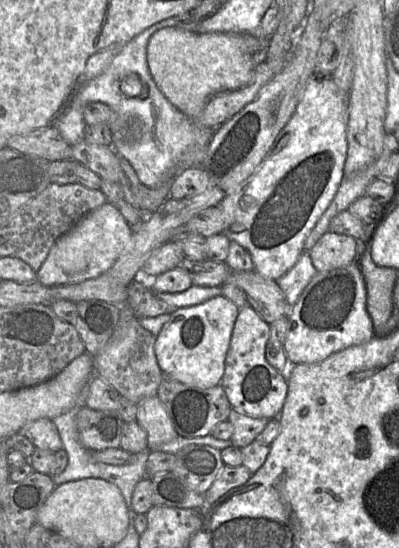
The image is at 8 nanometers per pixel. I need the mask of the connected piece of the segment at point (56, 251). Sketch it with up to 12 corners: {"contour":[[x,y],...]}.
{"contour":[[105,202],[53,245],[36,281],[79,284],[108,271],[132,229]]}

